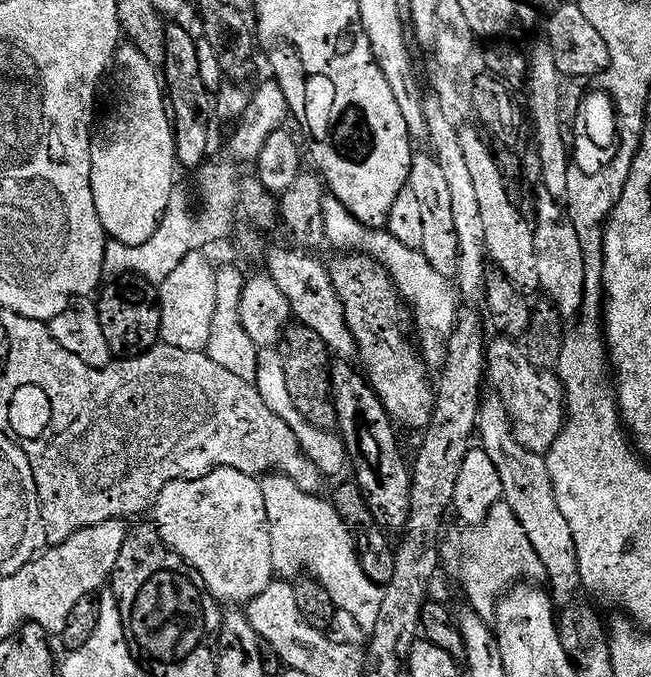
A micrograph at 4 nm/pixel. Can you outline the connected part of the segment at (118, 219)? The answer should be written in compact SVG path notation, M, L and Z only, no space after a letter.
M129 42L121 43L116 50L114 57L114 72L116 68L116 109L108 116L108 121L104 125L95 129L92 137L92 153L90 154L90 166L92 173L90 174L90 182L94 190L94 206L98 210L98 218L102 222L105 233L111 239L117 240L120 243L125 243L126 246L140 247L148 242L163 222L164 216L170 211L168 203L172 200L172 191L176 188L176 172L178 173L178 161L176 159L176 133L174 131L174 120L170 115L170 104L166 99L166 84L162 79L158 68L150 64L149 59L138 50L135 45Z

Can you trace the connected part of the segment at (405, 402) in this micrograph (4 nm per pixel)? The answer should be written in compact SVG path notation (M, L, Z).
M341 254L333 264L327 265L330 278L334 282L334 290L344 307L348 329L356 340L359 359L364 359L363 367L370 377L370 383L380 395L380 401L386 406L393 421L405 424L408 428L424 430L432 421L436 408L437 389L428 381L429 365L418 351L417 345L408 341L410 336L410 312L402 299L396 283L377 260L365 254Z

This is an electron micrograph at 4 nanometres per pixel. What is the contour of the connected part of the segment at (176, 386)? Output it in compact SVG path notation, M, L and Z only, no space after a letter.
M161 342L140 356L120 358L111 363L108 368L92 369L66 350L60 352L60 356L52 356L52 372L56 372L56 376L60 376L60 380L56 380L56 376L52 376L52 384L48 384L48 380L40 380L40 384L44 384L42 390L48 388L48 392L52 392L52 396L49 398L52 407L49 425L36 436L37 440L28 438L22 444L24 453L28 456L30 466L34 470L34 478L37 480L38 494L46 520L48 543L52 546L64 544L75 532L80 532L90 526L98 526L107 520L124 520L129 518L128 516L142 515L147 508L149 511L155 505L162 490L166 490L166 486L170 486L170 482L197 480L216 468L228 468L228 416L252 416L252 424L256 424L256 420L260 420L260 440L264 440L264 436L268 436L268 428L264 428L264 424L272 424L272 412L260 397L256 385L248 384L242 378L237 378L235 374L230 374L230 370L222 370L222 366L218 366L218 362L209 358L207 351L191 353Z

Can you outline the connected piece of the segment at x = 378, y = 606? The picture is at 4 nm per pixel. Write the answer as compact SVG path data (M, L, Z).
M265 475L260 480L260 489L262 498L266 498L268 529L272 535L273 573L288 582L295 581L307 573L325 588L329 598L343 615L345 612L362 631L368 634L375 633L379 615L382 613L385 589L381 585L370 582L370 578L366 578L366 570L362 570L362 562L356 553L356 544L352 541L352 531L344 525L344 519L340 517L336 507L323 495L312 495L300 489L295 481L286 475Z

